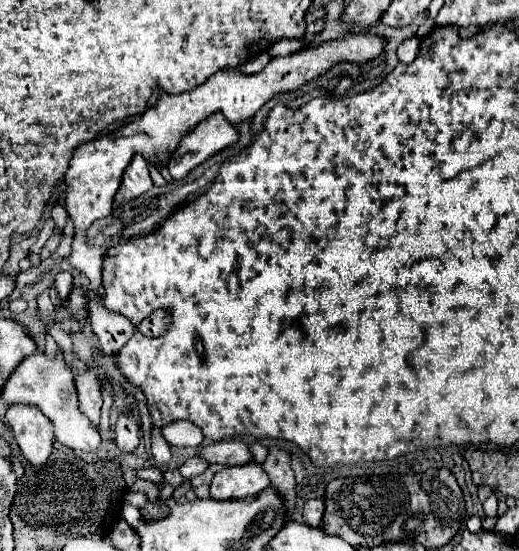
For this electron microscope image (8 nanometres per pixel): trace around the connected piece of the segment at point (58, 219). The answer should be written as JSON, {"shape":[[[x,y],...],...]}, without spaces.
{"shape":[[[55,202],[51,208],[51,217],[56,228],[63,230],[69,218],[64,207],[58,202]]]}

